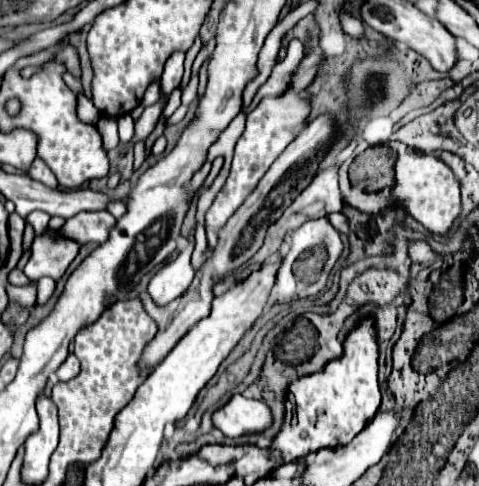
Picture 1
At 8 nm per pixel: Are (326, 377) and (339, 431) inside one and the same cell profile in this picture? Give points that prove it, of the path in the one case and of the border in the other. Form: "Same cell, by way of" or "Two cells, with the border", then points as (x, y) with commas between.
Same cell, by way of (335, 407)

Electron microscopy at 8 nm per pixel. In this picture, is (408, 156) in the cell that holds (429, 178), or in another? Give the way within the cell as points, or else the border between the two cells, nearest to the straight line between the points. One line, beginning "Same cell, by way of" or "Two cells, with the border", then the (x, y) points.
Same cell, by way of (419, 170)

